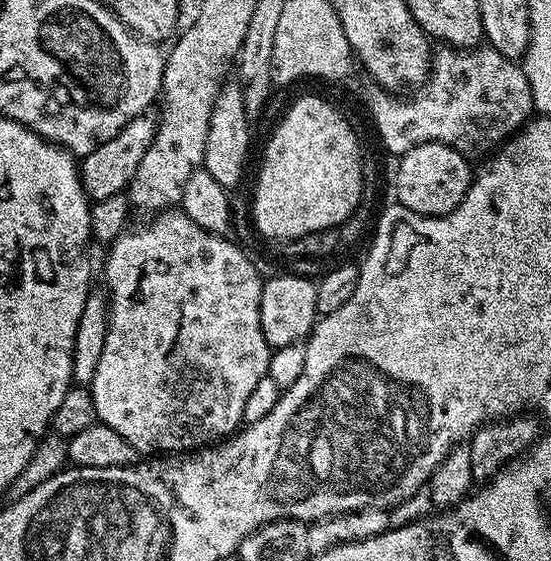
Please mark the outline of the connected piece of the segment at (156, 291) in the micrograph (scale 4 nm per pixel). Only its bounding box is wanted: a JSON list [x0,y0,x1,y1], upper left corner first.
[89,211,273,455]

